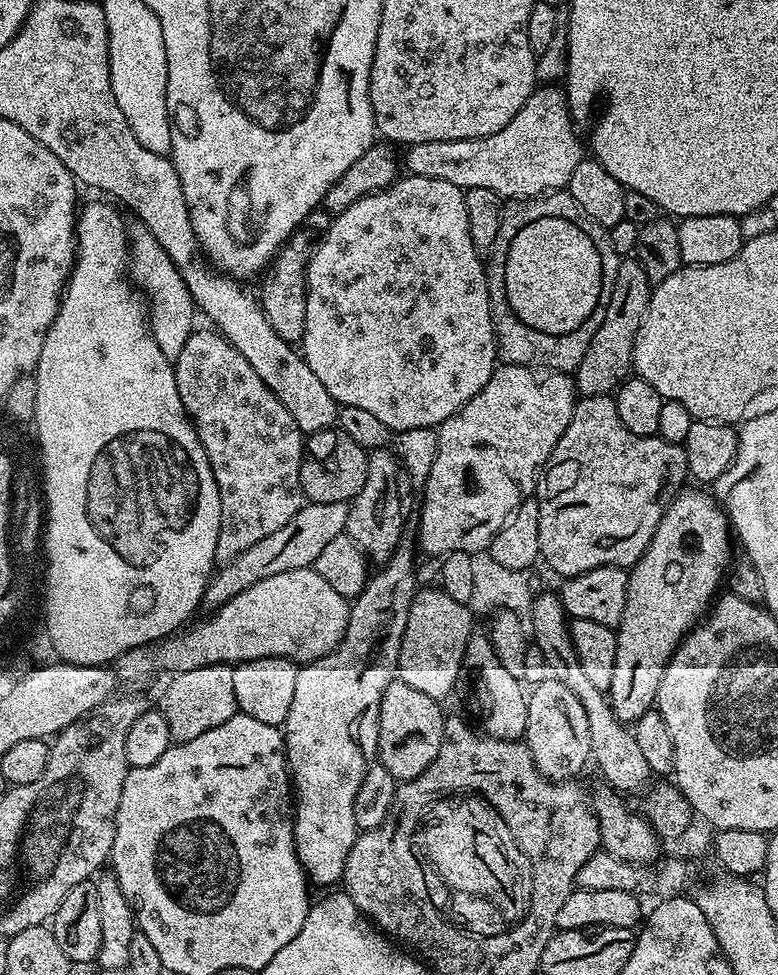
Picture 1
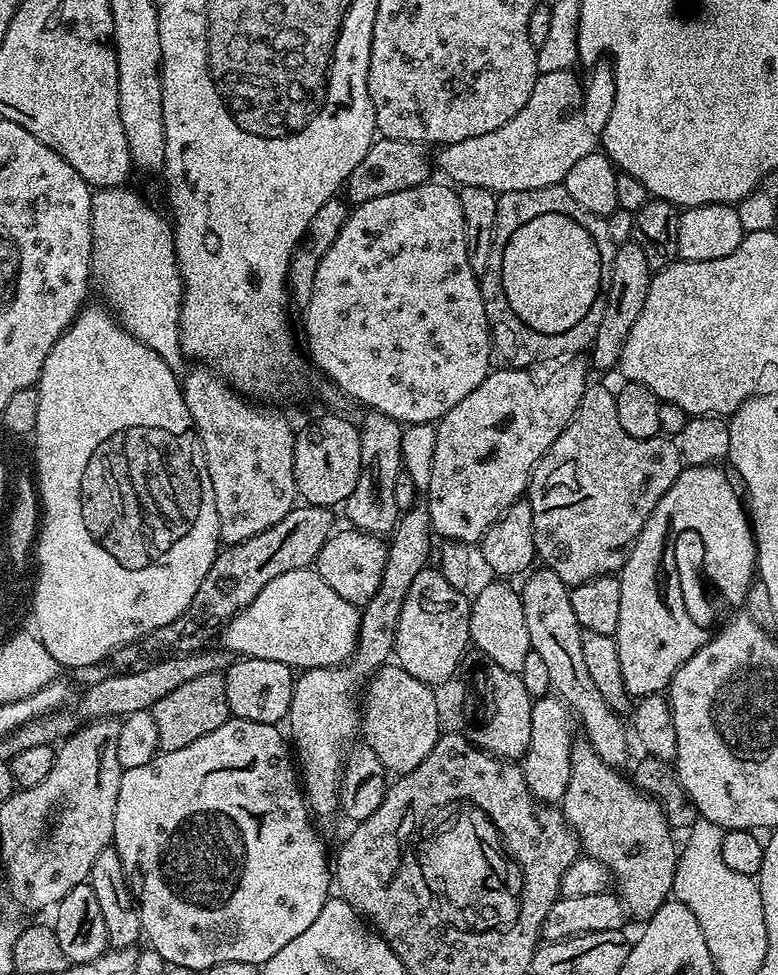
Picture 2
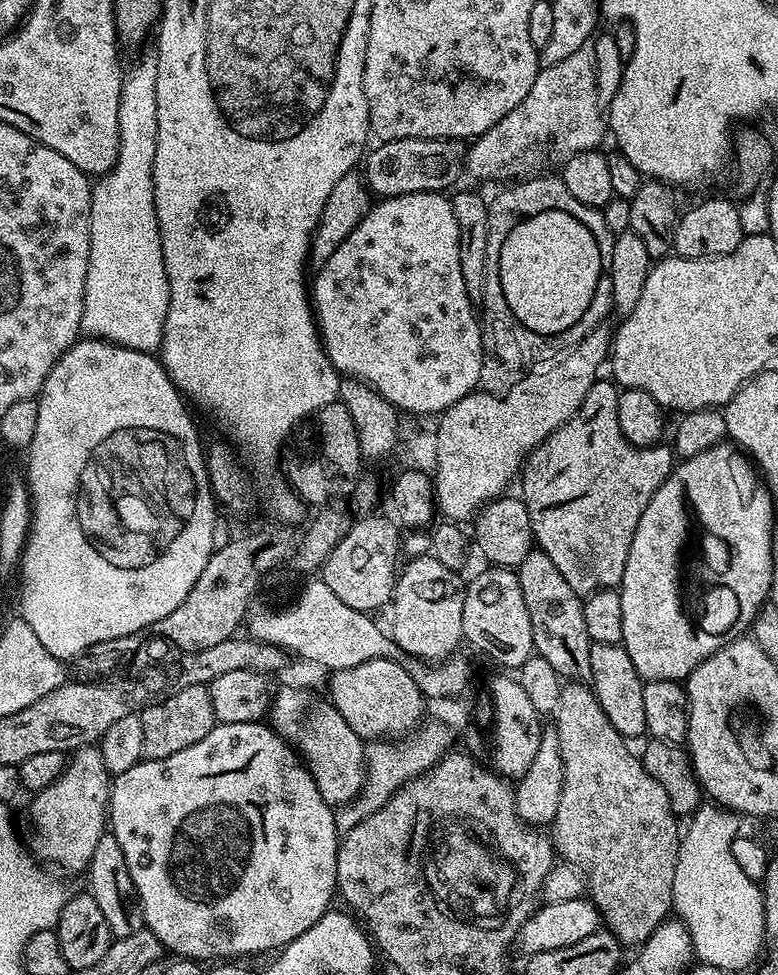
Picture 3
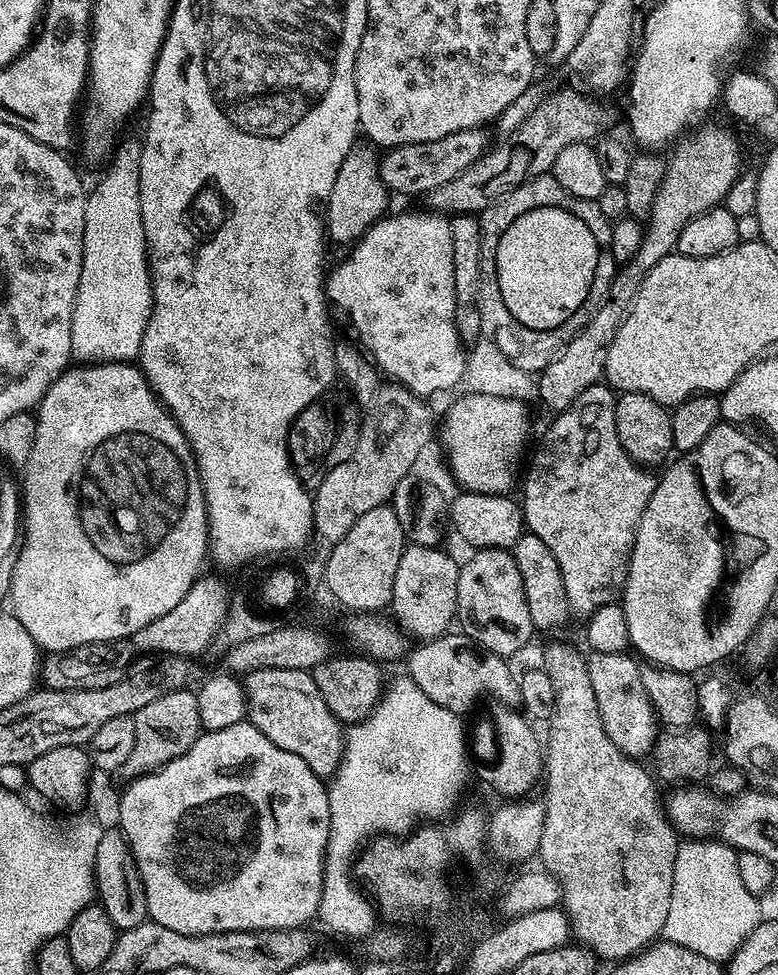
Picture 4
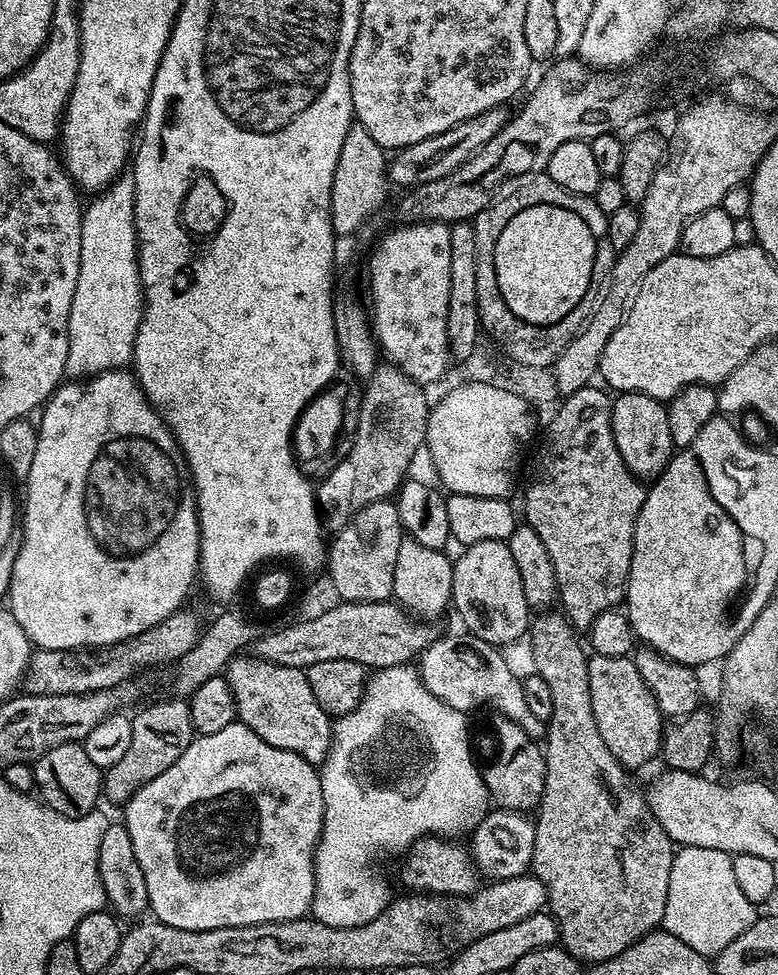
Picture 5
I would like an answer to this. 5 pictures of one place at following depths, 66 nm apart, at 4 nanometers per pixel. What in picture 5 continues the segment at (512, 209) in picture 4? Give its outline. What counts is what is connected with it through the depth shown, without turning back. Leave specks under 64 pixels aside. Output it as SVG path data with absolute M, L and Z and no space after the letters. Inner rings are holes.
M548 171L535 172L523 177L515 186L509 187L503 196L493 200L486 210L473 216L470 223L474 226L475 249L478 254L476 264L475 284L478 285L478 298L492 298L496 300L496 306L502 308L506 302L498 290L498 270L494 270L494 246L498 246L498 234L502 234L506 222L514 218L514 214L522 214L522 210L530 210L530 206L558 206L562 210L570 210L590 226L590 234L598 238L607 237L608 234L608 212L599 204L596 196L583 196L566 190L566 186L558 186L554 178L550 178Z

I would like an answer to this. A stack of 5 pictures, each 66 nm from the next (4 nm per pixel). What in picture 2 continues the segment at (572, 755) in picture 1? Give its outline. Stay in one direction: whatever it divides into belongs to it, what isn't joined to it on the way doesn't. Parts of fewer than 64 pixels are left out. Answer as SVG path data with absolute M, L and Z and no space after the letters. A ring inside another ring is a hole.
M555 694L541 696L533 703L530 714L530 746L528 753L522 758L522 767L528 789L537 800L545 804L555 805L563 801L566 786L570 786L574 747L572 720L574 722L572 709Z

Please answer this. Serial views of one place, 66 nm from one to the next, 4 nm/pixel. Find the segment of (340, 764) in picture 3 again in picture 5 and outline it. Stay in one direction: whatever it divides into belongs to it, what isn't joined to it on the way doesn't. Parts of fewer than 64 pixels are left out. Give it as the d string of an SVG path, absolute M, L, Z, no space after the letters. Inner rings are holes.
M255 654L240 659L233 658L226 667L226 679L236 703L236 720L254 730L262 742L270 742L270 746L278 746L278 750L290 750L311 764L323 764L332 745L333 721L328 712L318 706L318 698L314 698L314 690L310 690L307 671L278 666Z

